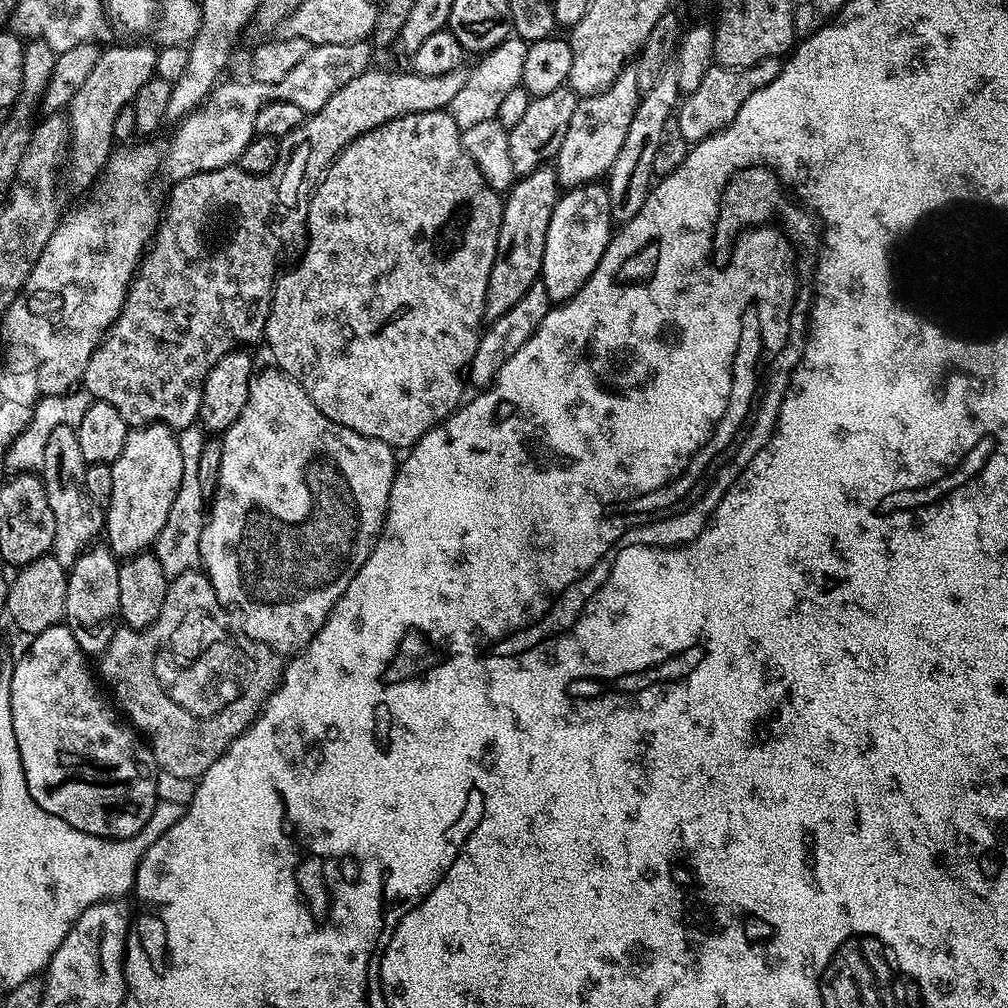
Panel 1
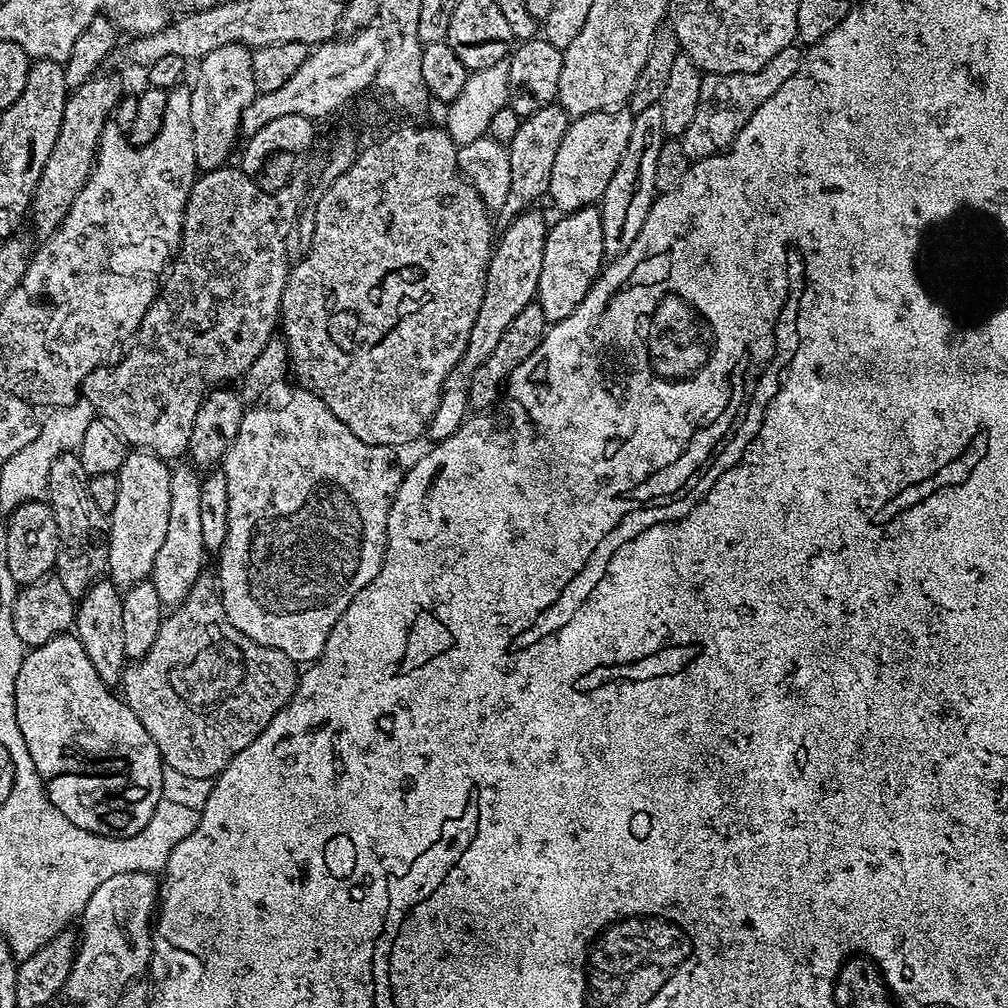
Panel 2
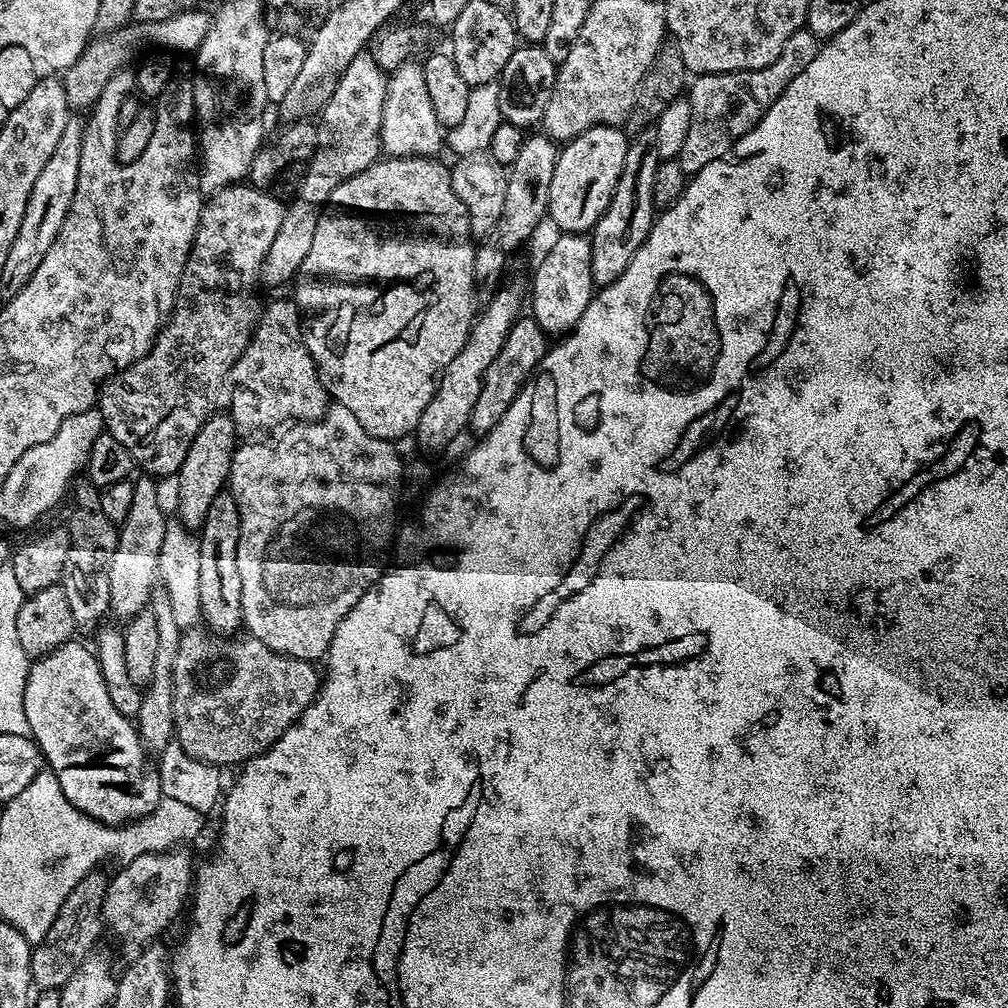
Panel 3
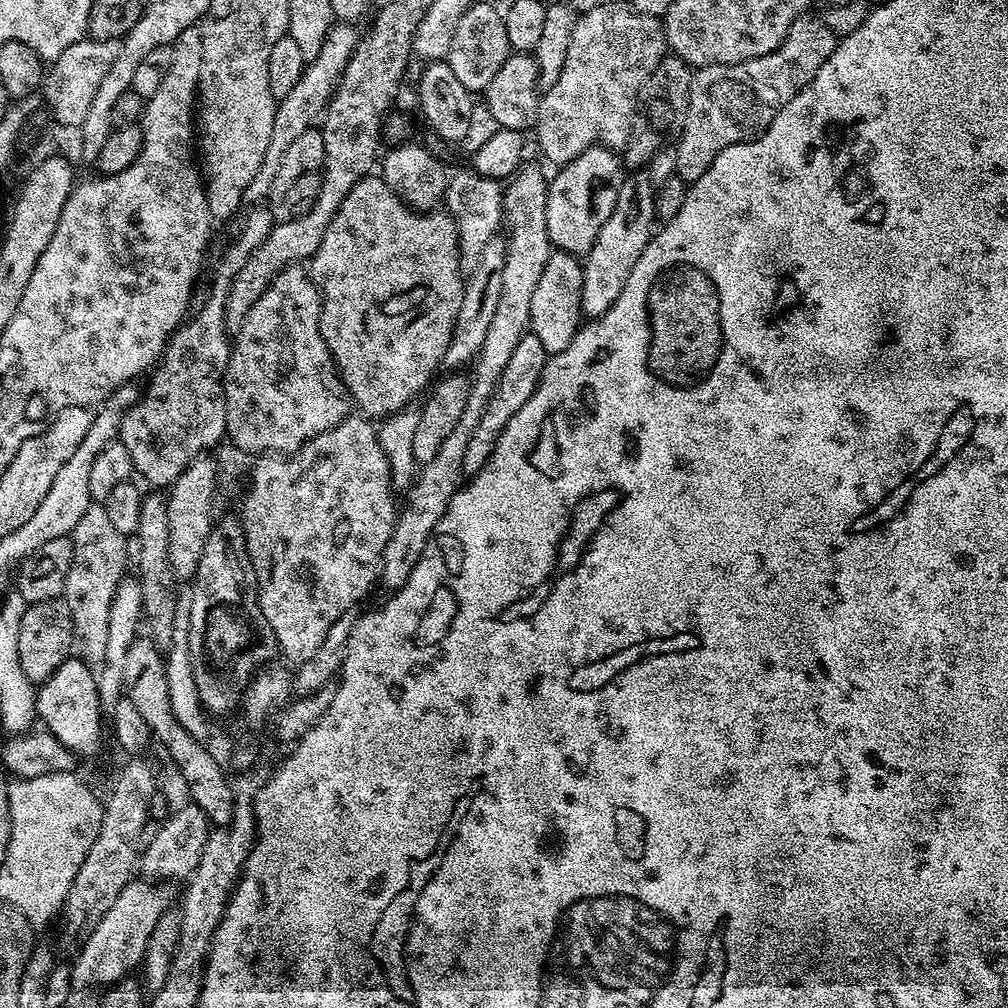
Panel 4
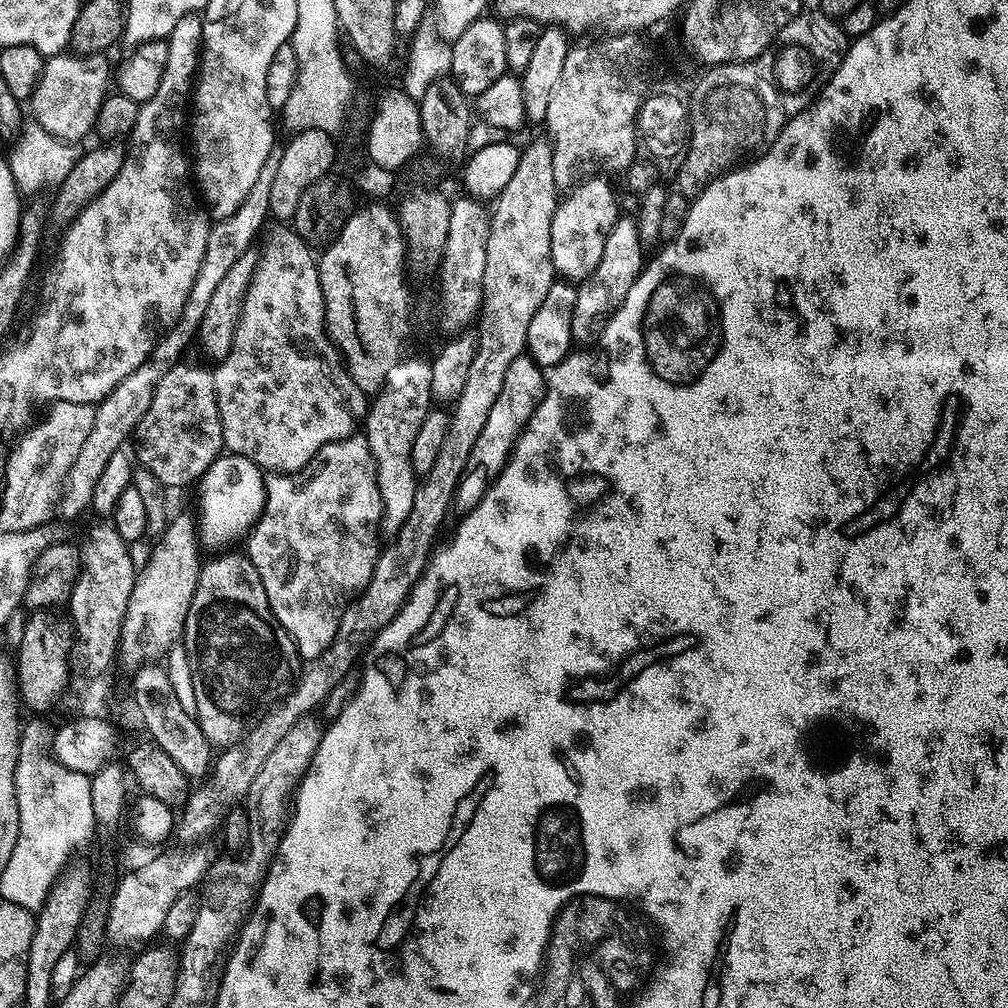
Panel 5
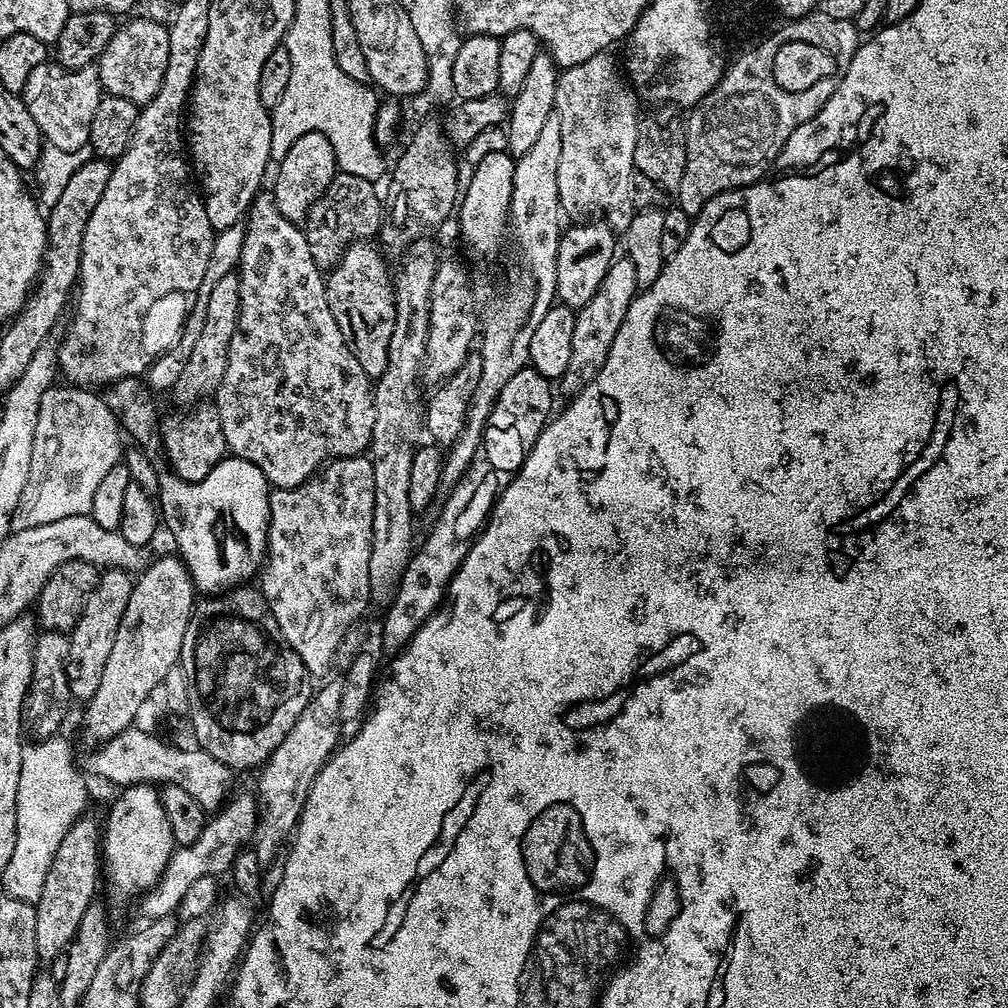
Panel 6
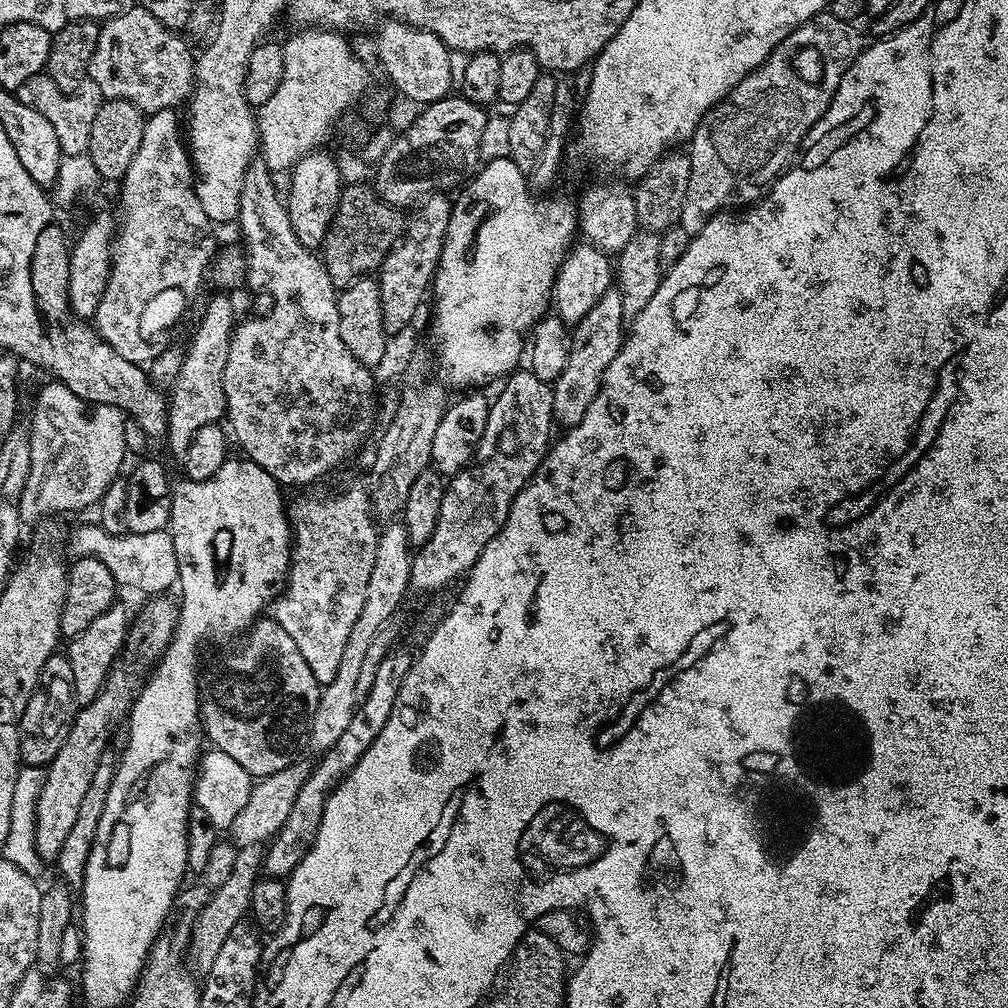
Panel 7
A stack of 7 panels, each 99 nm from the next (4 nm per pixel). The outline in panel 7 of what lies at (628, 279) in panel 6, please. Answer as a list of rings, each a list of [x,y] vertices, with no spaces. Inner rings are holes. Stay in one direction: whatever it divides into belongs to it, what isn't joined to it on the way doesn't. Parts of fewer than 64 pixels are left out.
[[[610,290],[598,298],[598,306],[582,318],[571,329],[572,345],[570,358],[566,361],[566,370],[552,384],[552,419],[561,429],[576,428],[582,418],[586,418],[586,410],[590,410],[590,402],[600,393],[600,385],[608,372],[610,362],[624,345],[626,335],[626,317],[622,310],[622,294],[619,290]]]

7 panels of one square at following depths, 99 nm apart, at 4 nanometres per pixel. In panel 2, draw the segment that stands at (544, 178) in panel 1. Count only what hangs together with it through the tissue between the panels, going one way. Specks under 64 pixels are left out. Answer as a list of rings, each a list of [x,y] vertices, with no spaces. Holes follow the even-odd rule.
[[[529,210],[522,212],[520,215],[507,221],[504,233],[499,233],[498,239],[495,241],[492,257],[488,263],[488,273],[484,279],[484,293],[482,294],[482,306],[478,306],[478,318],[474,318],[474,326],[470,329],[470,342],[466,342],[466,350],[462,354],[462,358],[458,362],[458,366],[454,366],[454,370],[450,370],[450,374],[446,378],[443,388],[440,390],[438,398],[438,410],[434,410],[434,418],[428,424],[426,433],[429,441],[445,440],[454,434],[464,424],[470,415],[470,405],[468,403],[468,395],[470,394],[470,386],[474,374],[478,370],[478,366],[482,366],[482,362],[486,362],[486,358],[490,358],[490,354],[494,351],[494,346],[498,346],[498,341],[502,339],[502,334],[506,334],[510,322],[514,322],[514,317],[521,312],[527,304],[533,303],[537,299],[536,291],[538,290],[538,278],[542,278],[542,254],[544,253],[544,239],[548,237],[550,227],[549,221],[544,221],[544,216],[537,210]]]

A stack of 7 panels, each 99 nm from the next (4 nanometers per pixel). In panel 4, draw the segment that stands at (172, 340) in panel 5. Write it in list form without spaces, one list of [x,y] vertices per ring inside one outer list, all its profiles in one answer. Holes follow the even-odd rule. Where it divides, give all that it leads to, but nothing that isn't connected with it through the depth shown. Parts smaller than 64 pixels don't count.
[[[348,22],[333,23],[332,29],[323,41],[322,50],[318,52],[315,59],[307,63],[302,78],[298,78],[298,86],[294,86],[294,90],[290,90],[286,98],[277,103],[269,145],[266,146],[265,157],[262,158],[257,173],[244,191],[245,203],[254,206],[263,203],[264,196],[271,195],[274,177],[278,174],[287,147],[299,136],[306,134],[306,130],[310,130],[323,117],[328,101],[331,100],[333,92],[336,91],[336,85],[340,83],[340,78],[346,70],[346,62],[350,62],[356,49],[358,32],[352,28],[355,27]]]

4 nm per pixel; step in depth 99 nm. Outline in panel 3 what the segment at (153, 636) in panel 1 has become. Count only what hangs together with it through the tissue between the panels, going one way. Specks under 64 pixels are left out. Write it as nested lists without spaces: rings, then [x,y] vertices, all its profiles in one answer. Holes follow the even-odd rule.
[[[204,626],[187,629],[180,637],[178,658],[174,658],[174,670],[172,671],[172,677],[174,678],[174,698],[172,699],[174,702],[174,739],[181,744],[186,754],[194,759],[204,760],[206,763],[219,766],[226,766],[226,764],[243,765],[272,747],[274,742],[278,742],[278,738],[282,738],[284,731],[304,713],[306,706],[310,706],[310,702],[314,702],[316,693],[319,692],[322,683],[318,672],[316,676],[315,670],[312,669],[315,668],[313,661],[299,660],[281,652],[271,652],[265,644],[251,638],[243,638],[244,640],[232,639],[236,638],[225,638],[223,635],[213,634]]]

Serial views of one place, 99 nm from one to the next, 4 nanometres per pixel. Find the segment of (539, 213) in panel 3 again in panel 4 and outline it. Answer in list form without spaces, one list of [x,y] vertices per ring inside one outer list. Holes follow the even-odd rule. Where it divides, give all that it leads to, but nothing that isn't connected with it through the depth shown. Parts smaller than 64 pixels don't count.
[[[497,238],[486,246],[482,254],[482,262],[469,273],[464,283],[462,306],[458,306],[458,318],[454,322],[454,330],[450,334],[450,346],[446,346],[443,367],[448,370],[460,370],[463,364],[471,365],[482,350],[482,342],[486,342],[486,333],[494,319],[494,313],[502,295],[502,272],[506,267],[508,253],[505,241]]]

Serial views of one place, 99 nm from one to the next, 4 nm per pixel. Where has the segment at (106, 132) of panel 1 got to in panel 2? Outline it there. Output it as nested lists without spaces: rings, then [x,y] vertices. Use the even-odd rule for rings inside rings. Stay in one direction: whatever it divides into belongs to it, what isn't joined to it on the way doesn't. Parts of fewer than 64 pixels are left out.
[[[97,74],[82,86],[69,91],[68,101],[62,110],[58,142],[54,142],[54,150],[50,150],[46,166],[42,166],[42,174],[32,196],[30,224],[32,220],[33,226],[36,227],[37,241],[49,240],[56,233],[70,206],[74,206],[78,190],[86,186],[88,176],[92,173],[92,165],[96,162],[96,147],[100,145],[100,135],[104,127],[110,123],[110,117],[115,113],[116,104],[122,95],[119,82],[112,76],[104,75]]]

